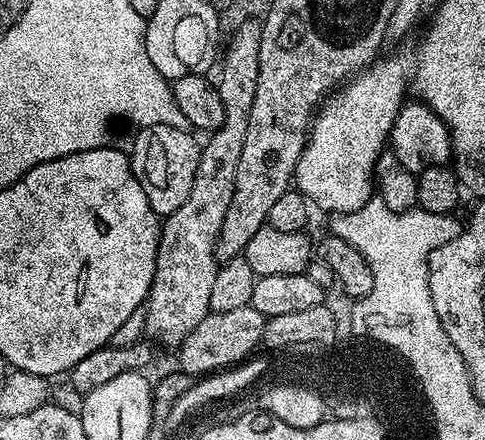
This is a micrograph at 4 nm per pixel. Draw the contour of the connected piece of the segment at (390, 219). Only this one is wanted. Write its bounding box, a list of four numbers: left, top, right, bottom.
[330,198,461,353]

